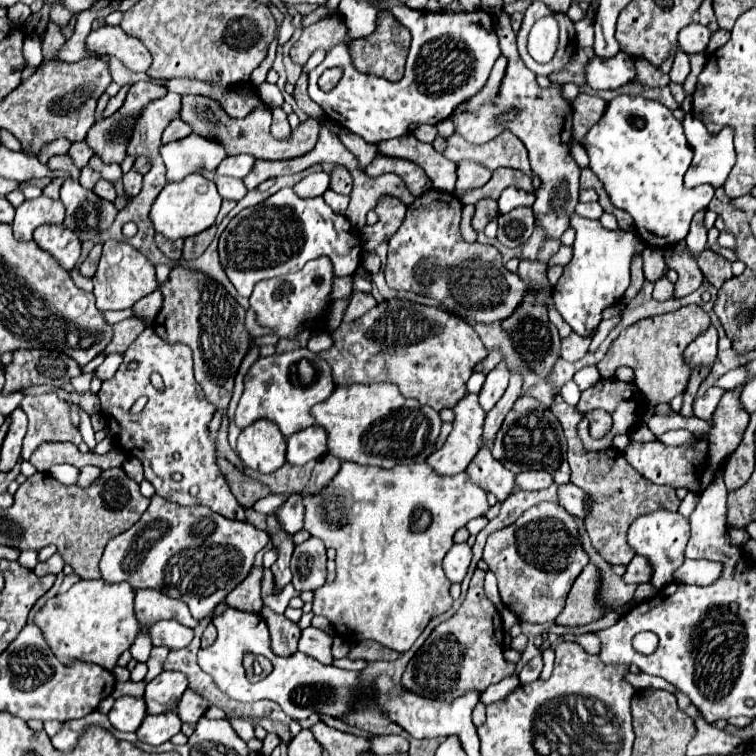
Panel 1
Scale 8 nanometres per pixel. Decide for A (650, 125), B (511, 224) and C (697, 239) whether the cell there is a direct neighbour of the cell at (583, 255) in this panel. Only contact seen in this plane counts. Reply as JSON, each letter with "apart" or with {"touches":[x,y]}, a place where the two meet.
{"A":{"touches":[639,237]},"B":"apart","C":"apart"}

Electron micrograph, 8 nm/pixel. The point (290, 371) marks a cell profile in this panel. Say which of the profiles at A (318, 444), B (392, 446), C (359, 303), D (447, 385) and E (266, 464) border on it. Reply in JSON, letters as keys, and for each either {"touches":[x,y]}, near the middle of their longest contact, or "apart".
{"A":{"touches":[300,430]},"B":{"touches":[319,402]},"C":"apart","D":{"touches":[330,368]},"E":{"touches":[270,420]}}

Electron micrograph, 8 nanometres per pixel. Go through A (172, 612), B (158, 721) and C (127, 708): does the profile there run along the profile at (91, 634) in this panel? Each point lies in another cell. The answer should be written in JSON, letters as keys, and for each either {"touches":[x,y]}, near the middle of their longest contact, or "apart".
{"A":{"touches":[135,612]},"B":"apart","C":"apart"}

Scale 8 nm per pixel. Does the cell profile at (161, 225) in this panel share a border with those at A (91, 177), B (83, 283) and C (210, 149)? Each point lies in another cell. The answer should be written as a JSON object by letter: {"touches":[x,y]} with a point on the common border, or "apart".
{"A":"apart","B":"apart","C":{"touches":[186,176]}}

